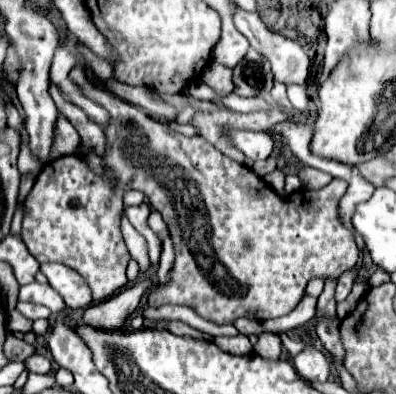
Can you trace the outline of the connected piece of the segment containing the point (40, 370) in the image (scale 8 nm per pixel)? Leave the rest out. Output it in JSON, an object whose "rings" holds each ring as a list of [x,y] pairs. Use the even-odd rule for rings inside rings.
{"rings":[[[39,354],[29,356],[29,358],[25,360],[25,364],[27,364],[27,370],[29,370],[29,372],[35,372],[35,374],[51,374],[51,372],[53,372],[51,360],[45,358],[45,356],[39,356]]]}

